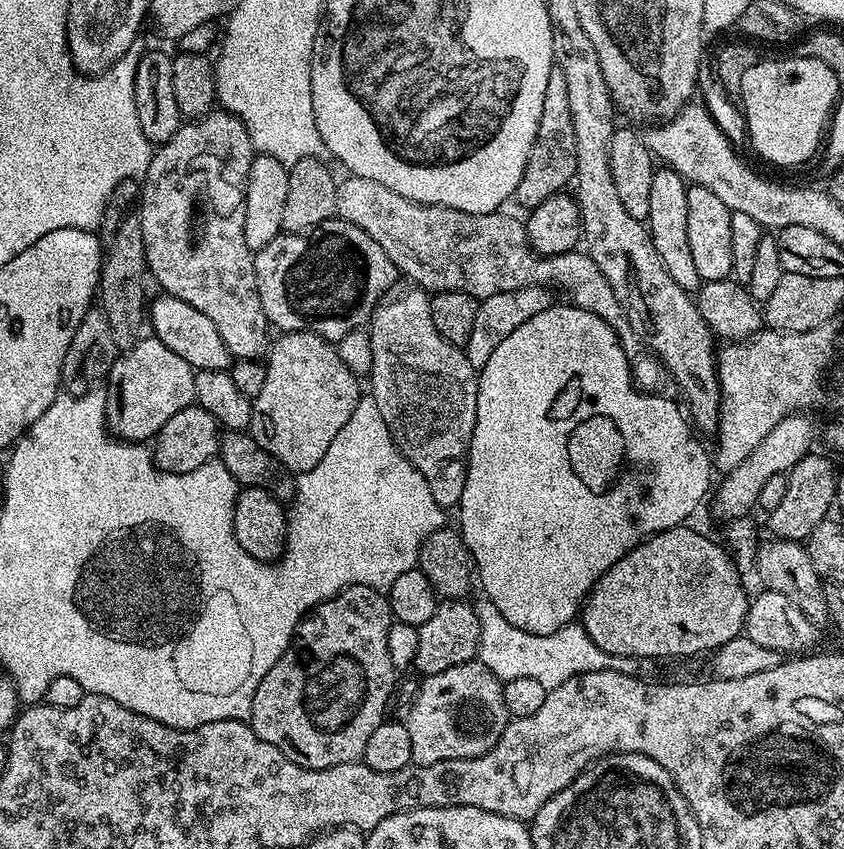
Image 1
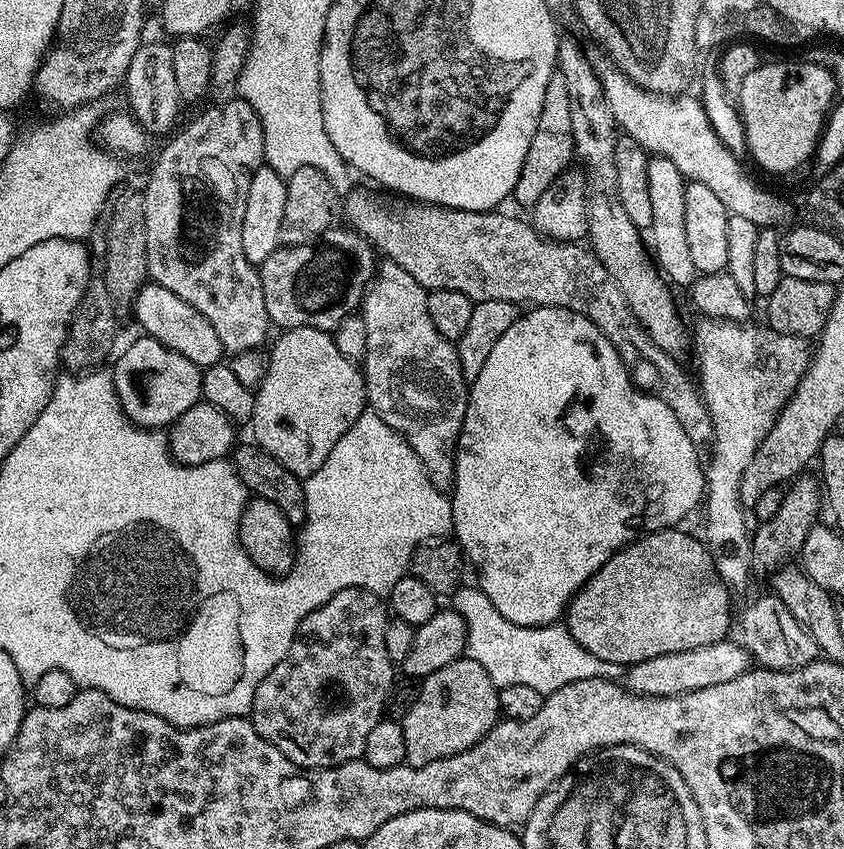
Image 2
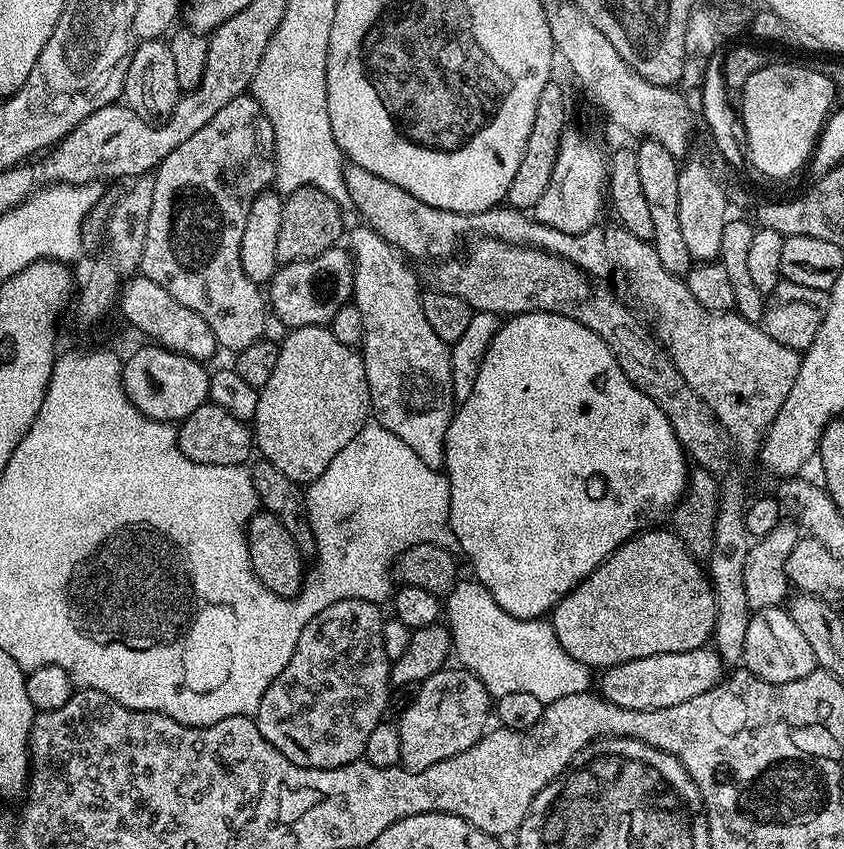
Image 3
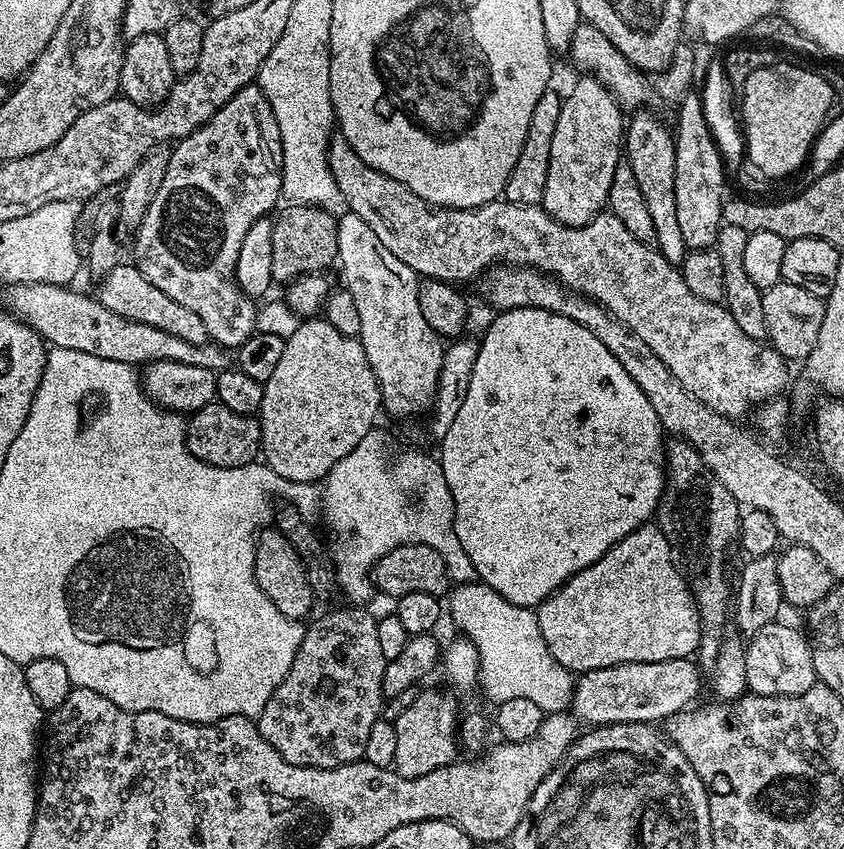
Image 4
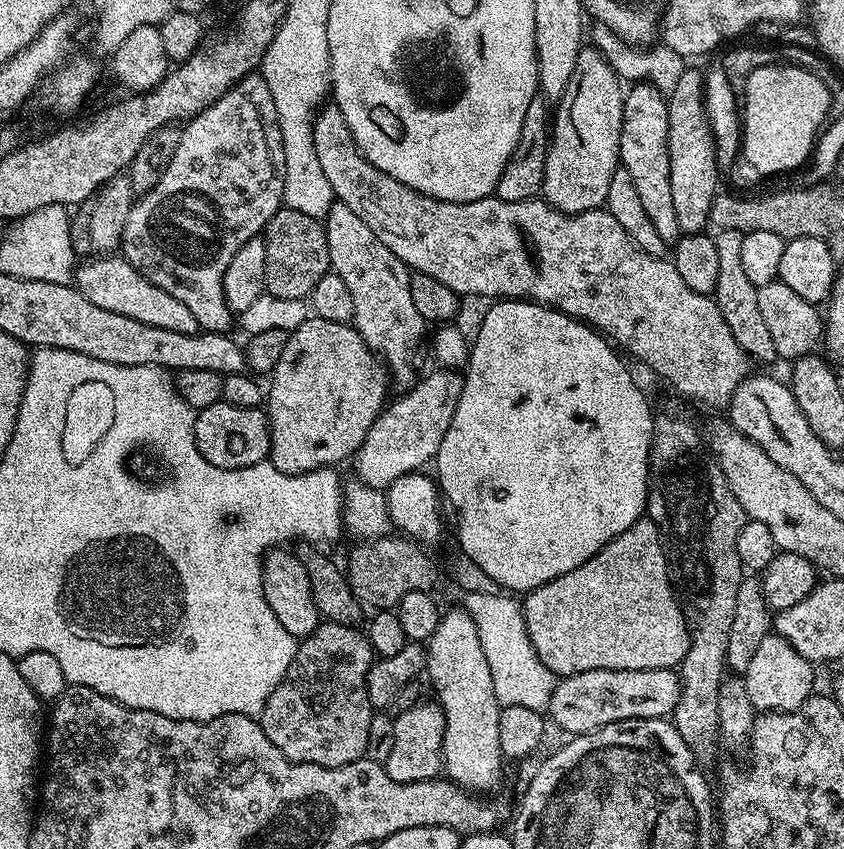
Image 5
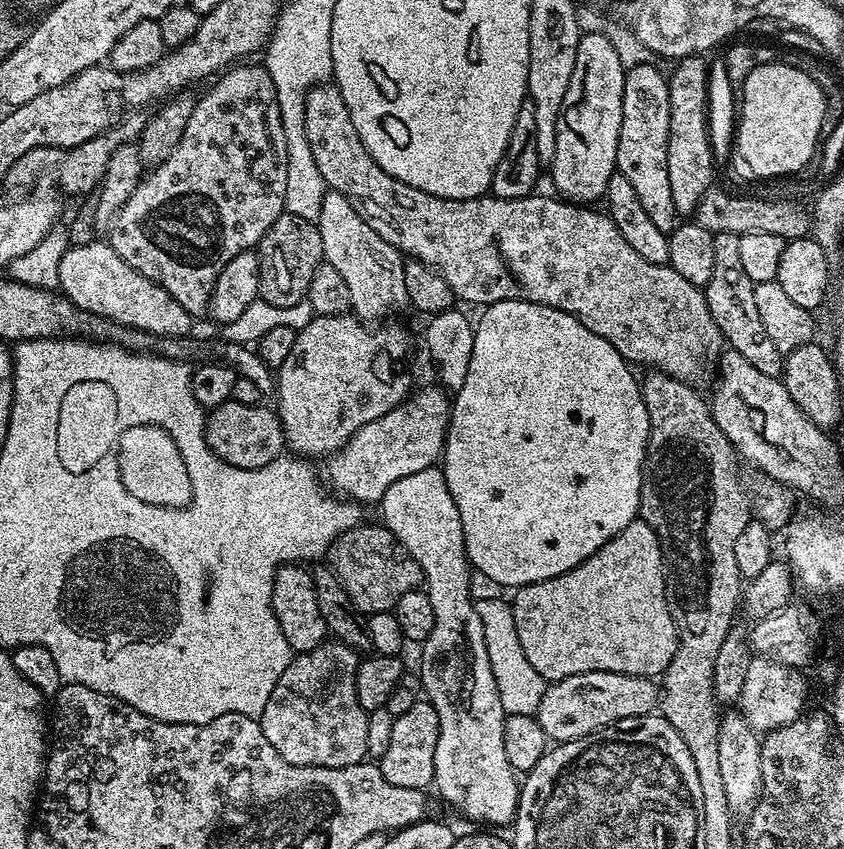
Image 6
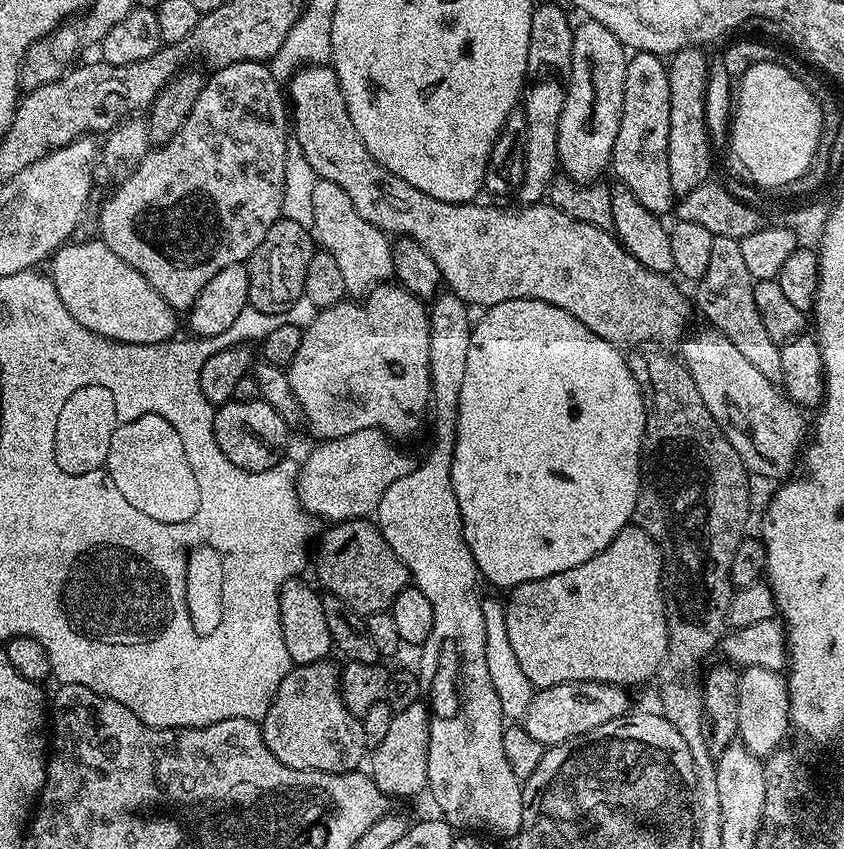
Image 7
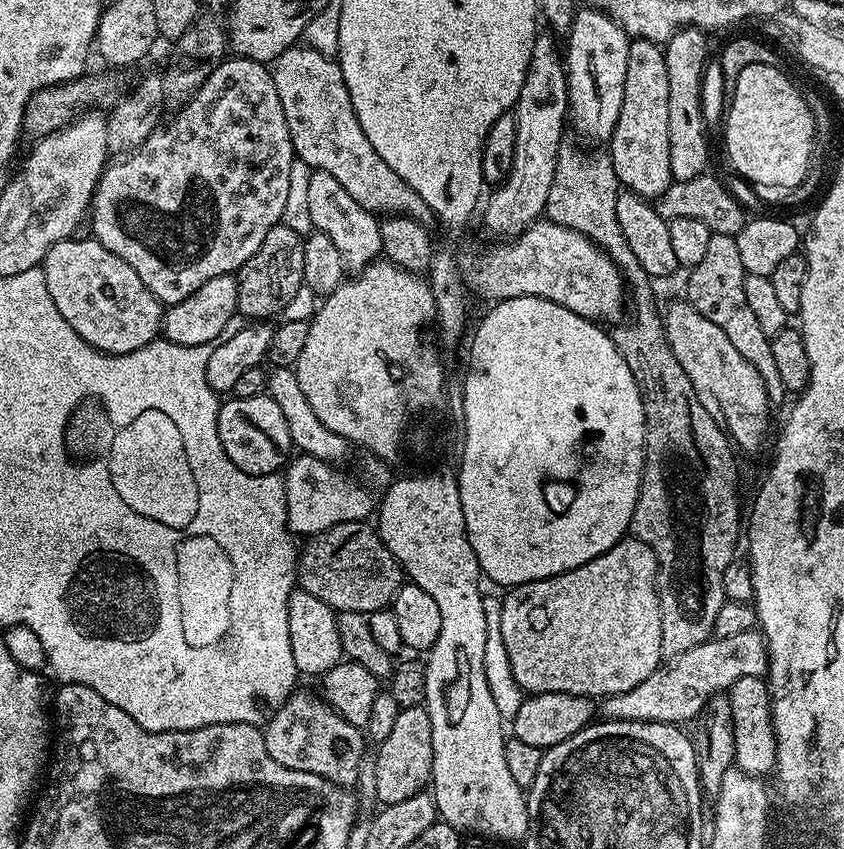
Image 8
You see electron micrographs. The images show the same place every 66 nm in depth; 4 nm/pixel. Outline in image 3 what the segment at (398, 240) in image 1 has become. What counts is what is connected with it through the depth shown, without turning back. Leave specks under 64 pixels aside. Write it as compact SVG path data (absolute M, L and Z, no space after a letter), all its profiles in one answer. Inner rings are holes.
M480 238L480 241L468 253L466 252L463 253L464 260L449 258L435 265L436 269L432 272L431 284L435 291L454 294L465 300L475 311L495 312L501 318L521 316L524 312L553 312L554 314L562 314L566 318L574 318L574 322L582 322L582 326L594 330L594 334L598 334L598 338L602 338L602 342L606 342L606 346L610 346L610 354L614 354L618 366L622 366L626 378L630 378L634 387L642 390L642 394L649 396L658 406L658 410L662 410L662 414L666 414L666 418L670 422L678 442L684 447L685 453L693 461L696 459L695 463L699 467L717 470L716 468L723 466L724 459L728 456L728 448L730 452L730 441L724 429L716 423L716 417L701 402L698 394L694 394L694 390L690 390L690 386L686 386L686 382L682 378L682 374L678 374L674 362L659 343L653 339L649 329L638 319L637 313L607 283L595 278L590 279L588 273L582 271L578 265L572 264L560 256L543 252L540 248L526 248L522 244L511 244L505 240Z

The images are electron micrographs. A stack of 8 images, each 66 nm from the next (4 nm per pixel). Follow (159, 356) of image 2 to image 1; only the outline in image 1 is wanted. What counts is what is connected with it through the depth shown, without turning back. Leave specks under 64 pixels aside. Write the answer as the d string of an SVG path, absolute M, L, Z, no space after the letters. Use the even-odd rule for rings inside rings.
M145 335L133 348L113 359L112 368L107 374L106 418L109 433L118 440L151 441L162 426L178 414L178 410L189 408L194 403L196 374L197 369L192 368L186 358L174 354L174 350L156 339L155 335Z

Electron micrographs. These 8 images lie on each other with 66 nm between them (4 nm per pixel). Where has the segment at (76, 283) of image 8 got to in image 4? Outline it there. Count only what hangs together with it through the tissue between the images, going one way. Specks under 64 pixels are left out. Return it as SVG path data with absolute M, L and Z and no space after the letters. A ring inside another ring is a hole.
M121 262L110 274L99 281L98 298L106 310L114 310L114 314L122 314L122 318L130 318L134 322L146 322L146 326L158 326L158 330L166 330L166 334L175 334L186 342L195 344L209 343L208 331L202 323L202 318L194 314L194 310L174 302L174 298L162 294L154 282L147 280L132 262Z

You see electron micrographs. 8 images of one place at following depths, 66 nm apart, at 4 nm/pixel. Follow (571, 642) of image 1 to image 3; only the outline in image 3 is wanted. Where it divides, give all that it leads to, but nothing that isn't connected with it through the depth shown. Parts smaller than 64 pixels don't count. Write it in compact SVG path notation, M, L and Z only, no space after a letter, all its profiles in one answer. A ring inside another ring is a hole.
M479 582L472 584L457 583L456 587L448 593L442 612L446 617L446 627L452 634L452 651L459 667L469 670L475 669L479 660L484 660L482 679L488 695L495 698L502 694L534 694L538 702L553 704L558 698L566 698L566 694L587 692L593 687L593 669L587 668L582 662L570 658L566 650L558 642L551 623L547 619L523 620L514 618L514 614L506 614L498 602L494 602L492 595Z

